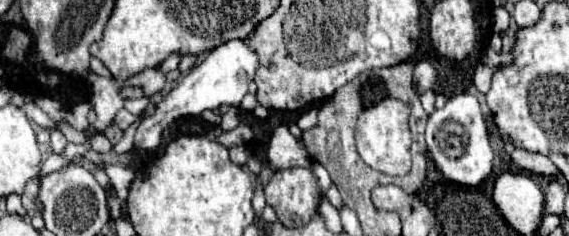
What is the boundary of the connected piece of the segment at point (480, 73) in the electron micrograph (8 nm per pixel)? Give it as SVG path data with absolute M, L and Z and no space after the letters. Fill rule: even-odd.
M482 64L476 66L474 76L472 76L472 82L474 82L474 86L478 88L478 92L486 94L486 92L490 90L490 80L492 80L492 68L482 66Z

